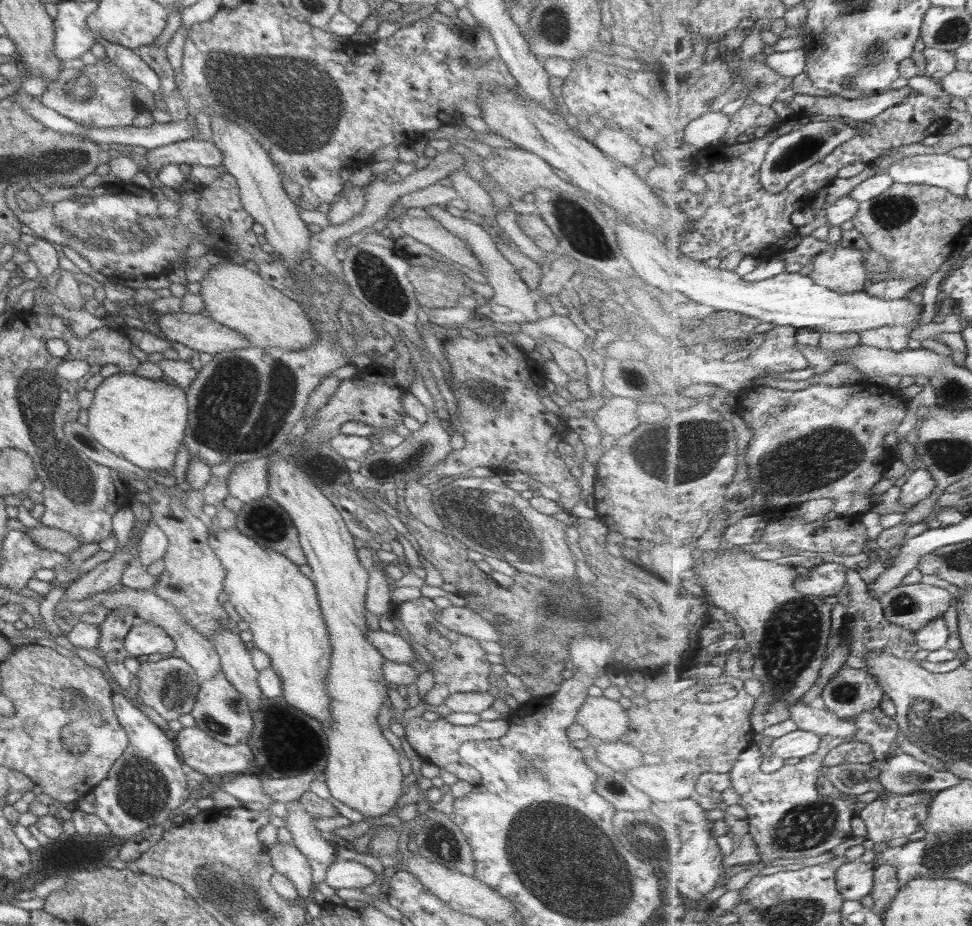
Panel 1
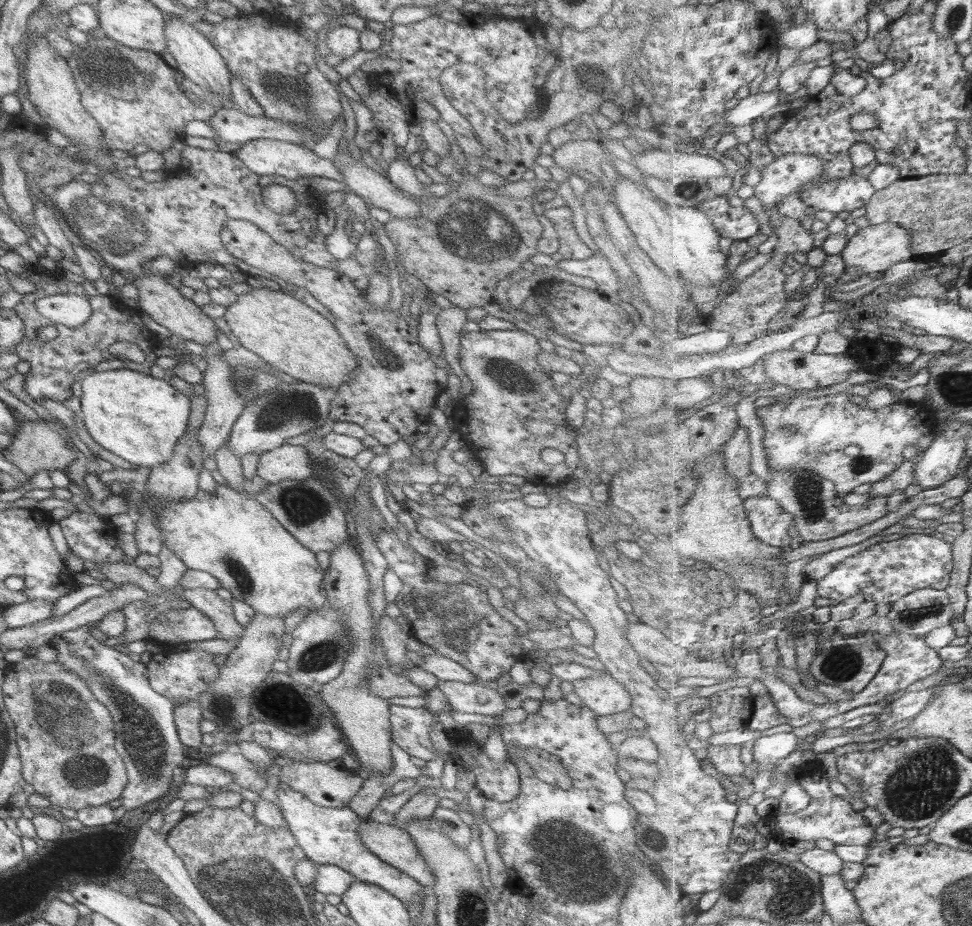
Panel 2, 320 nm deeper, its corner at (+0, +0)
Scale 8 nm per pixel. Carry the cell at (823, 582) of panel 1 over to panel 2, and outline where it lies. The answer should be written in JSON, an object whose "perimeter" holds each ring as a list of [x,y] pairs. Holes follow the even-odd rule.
{"perimeter":[[[909,534],[898,540],[878,542],[846,558],[825,578],[818,580],[818,596],[845,602],[862,594],[864,602],[897,603],[905,596],[922,589],[946,590],[952,582],[953,545],[929,534]]]}

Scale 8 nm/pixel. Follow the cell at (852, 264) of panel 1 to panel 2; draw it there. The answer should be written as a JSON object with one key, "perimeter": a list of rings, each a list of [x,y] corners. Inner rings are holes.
{"perimeter":[[[888,222],[885,224],[871,225],[862,228],[848,239],[846,248],[838,257],[842,259],[846,266],[856,267],[865,275],[873,276],[874,272],[883,272],[893,264],[911,261],[914,259],[912,250],[912,234],[904,226],[897,223]]]}

